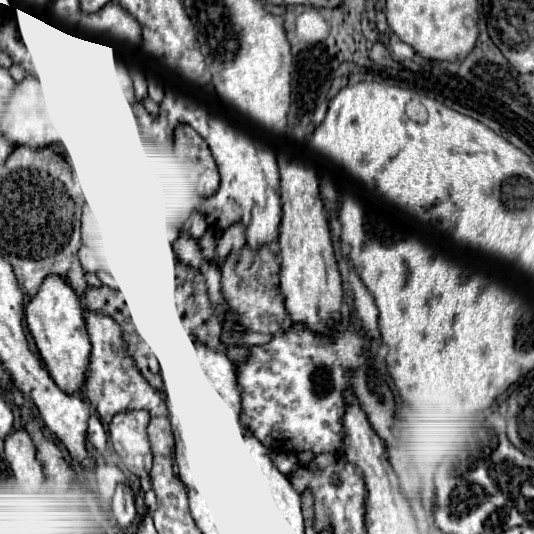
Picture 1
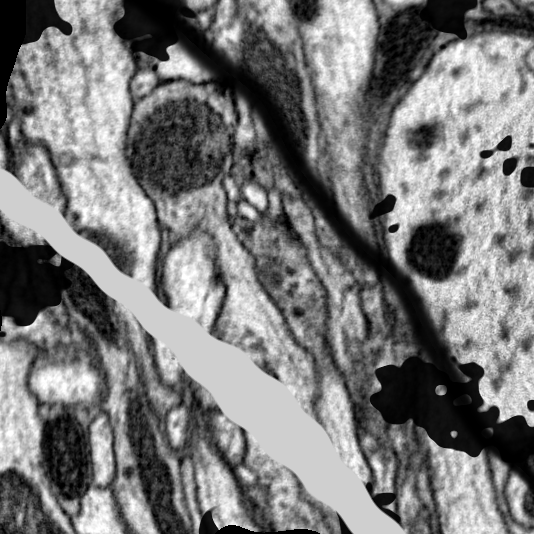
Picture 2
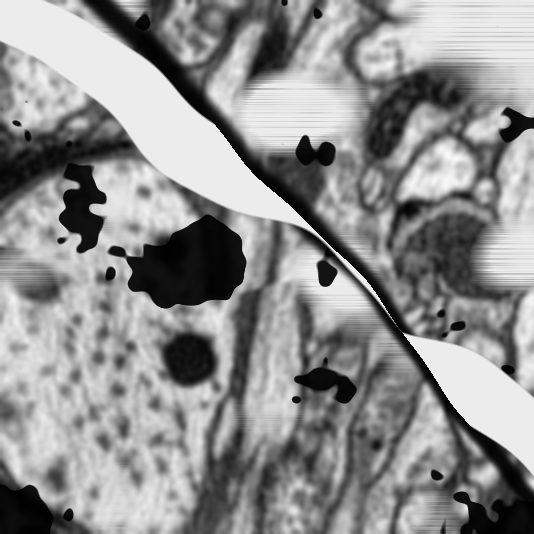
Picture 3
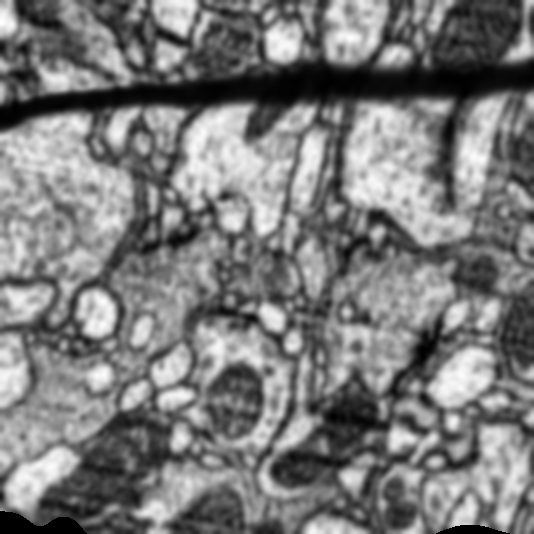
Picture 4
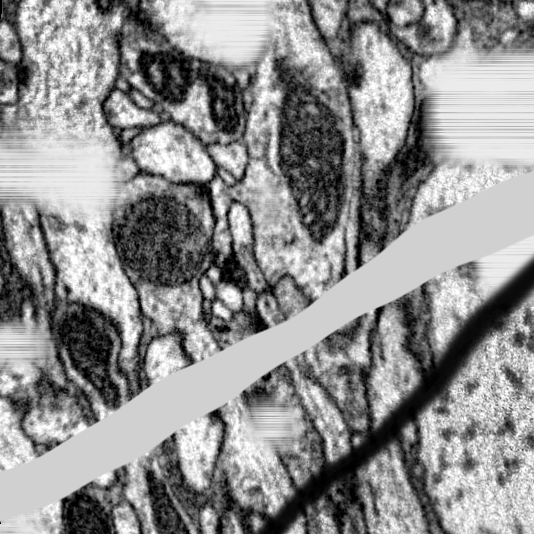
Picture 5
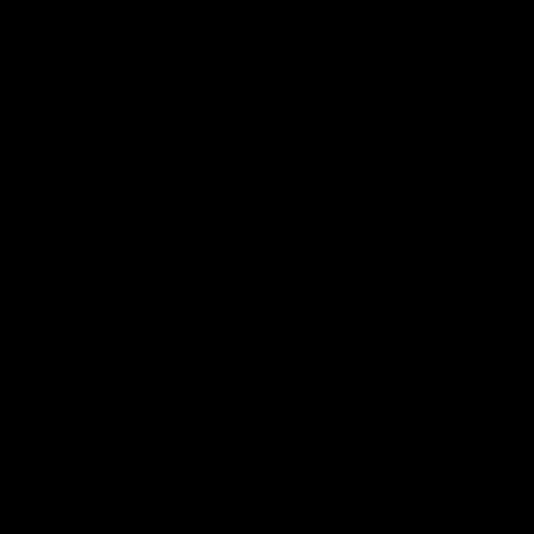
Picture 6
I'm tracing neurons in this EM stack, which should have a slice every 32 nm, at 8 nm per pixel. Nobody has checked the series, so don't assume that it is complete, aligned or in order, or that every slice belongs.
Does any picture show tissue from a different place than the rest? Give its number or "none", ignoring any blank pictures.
4

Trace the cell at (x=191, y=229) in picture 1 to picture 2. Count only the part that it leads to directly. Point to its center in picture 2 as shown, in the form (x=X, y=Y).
(x=283, y=184)

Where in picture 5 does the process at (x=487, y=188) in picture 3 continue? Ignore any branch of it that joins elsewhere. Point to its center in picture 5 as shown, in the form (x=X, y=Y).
(x=126, y=170)

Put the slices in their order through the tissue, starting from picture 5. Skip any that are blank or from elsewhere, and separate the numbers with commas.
5, 2, 3, 1

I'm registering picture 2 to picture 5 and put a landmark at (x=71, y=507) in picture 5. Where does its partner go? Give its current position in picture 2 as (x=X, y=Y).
(x=51, y=431)

